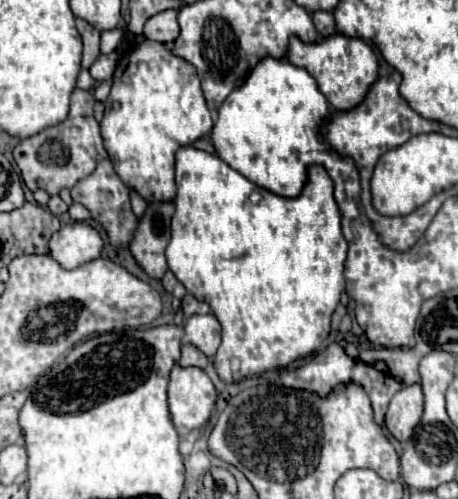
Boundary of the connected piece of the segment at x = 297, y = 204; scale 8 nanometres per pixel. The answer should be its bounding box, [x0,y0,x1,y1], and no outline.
[166,145,348,383]

